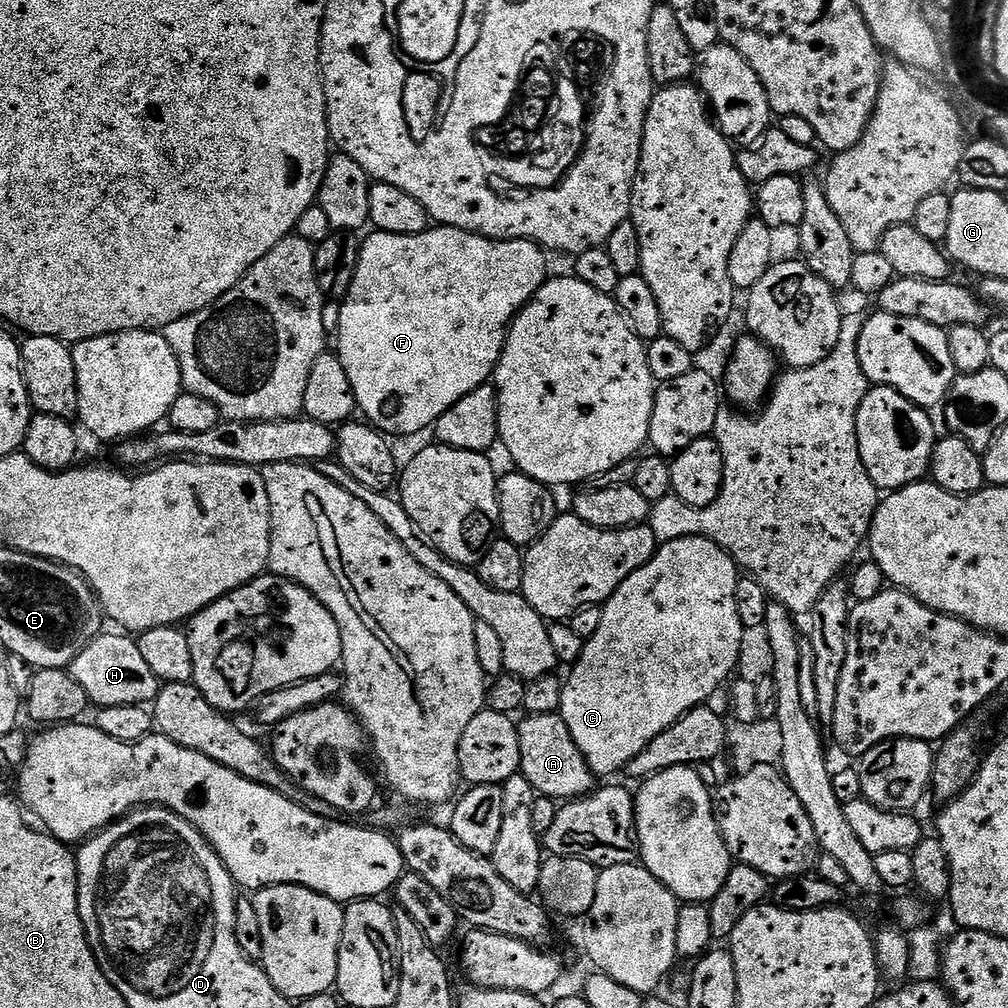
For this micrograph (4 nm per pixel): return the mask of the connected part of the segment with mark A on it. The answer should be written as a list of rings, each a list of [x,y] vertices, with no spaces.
[[[559,714],[525,715],[519,721],[520,730],[520,772],[542,796],[557,802],[571,802],[587,796],[597,787],[597,777],[592,775],[582,750],[572,741],[570,730]]]

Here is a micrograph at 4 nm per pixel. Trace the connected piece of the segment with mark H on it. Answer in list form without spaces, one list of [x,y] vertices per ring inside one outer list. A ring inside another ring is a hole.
[[[101,634],[96,637],[82,654],[70,666],[72,677],[86,690],[89,701],[100,708],[110,706],[126,706],[127,704],[147,705],[156,699],[161,690],[161,683],[156,679],[154,670],[142,659],[136,640],[131,635],[108,636]]]

